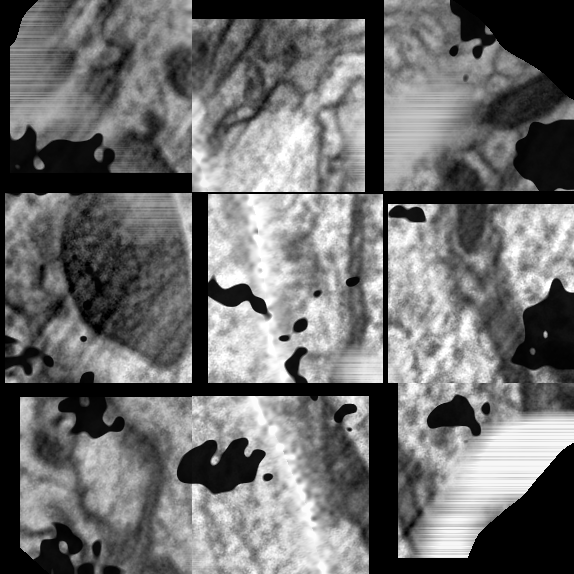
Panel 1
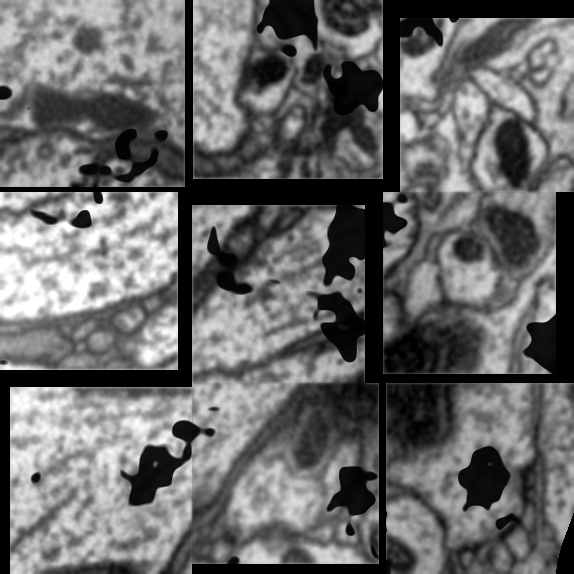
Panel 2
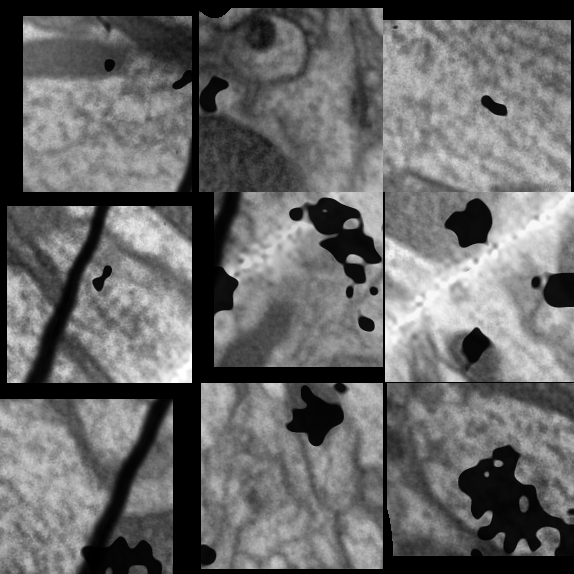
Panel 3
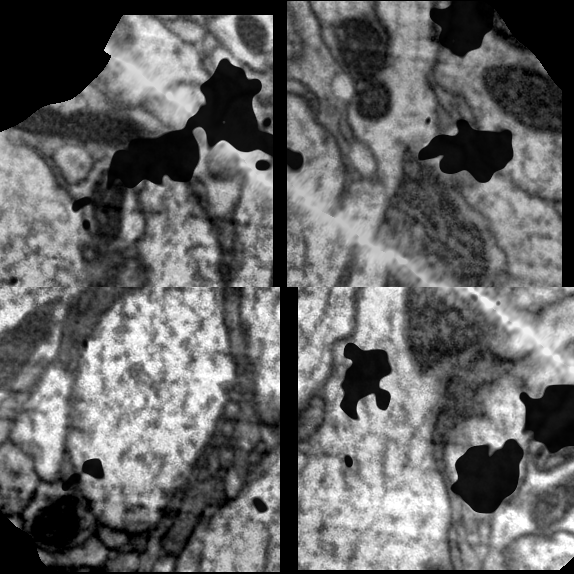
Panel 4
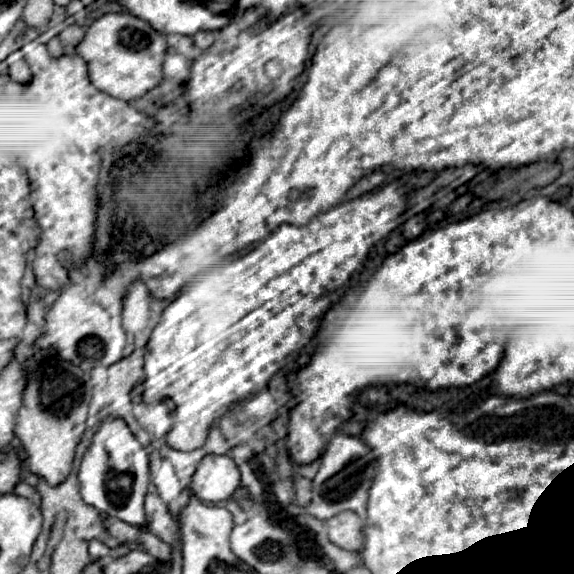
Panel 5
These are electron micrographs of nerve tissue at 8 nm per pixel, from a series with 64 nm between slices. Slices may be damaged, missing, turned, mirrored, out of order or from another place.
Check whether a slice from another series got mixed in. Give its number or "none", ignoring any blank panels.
none

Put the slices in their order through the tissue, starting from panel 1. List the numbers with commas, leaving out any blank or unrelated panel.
1, 3, 4, 5, 2

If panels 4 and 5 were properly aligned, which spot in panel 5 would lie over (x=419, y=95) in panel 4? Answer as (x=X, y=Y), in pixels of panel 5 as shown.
(x=49, y=325)

